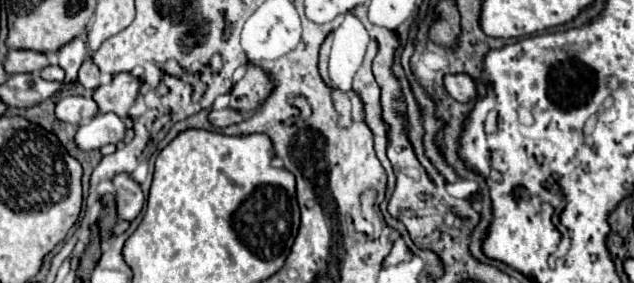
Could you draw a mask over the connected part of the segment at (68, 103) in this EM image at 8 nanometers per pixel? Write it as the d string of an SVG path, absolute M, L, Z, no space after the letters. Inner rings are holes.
M61 97L55 105L57 121L71 123L71 125L87 123L97 113L99 111L95 107L95 101L89 97Z

